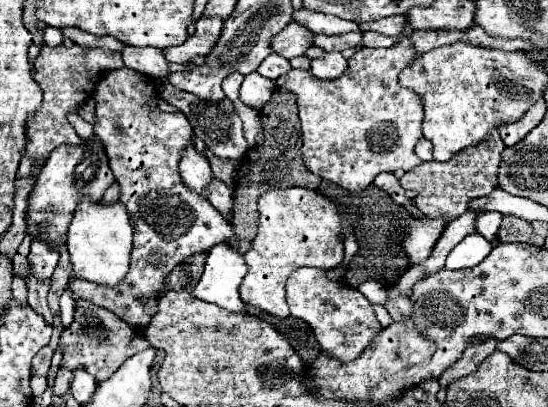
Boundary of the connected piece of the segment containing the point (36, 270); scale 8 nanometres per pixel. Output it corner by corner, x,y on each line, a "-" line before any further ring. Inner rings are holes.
32,238
32,250
28,256
30,262
30,270
38,280
46,280
52,278
52,272
58,264
58,250
52,250
52,246
48,246
48,242
40,242
38,238

